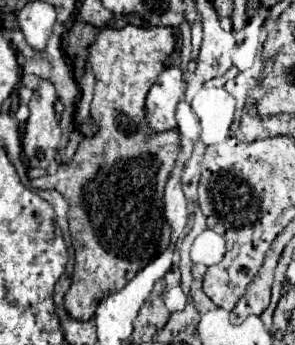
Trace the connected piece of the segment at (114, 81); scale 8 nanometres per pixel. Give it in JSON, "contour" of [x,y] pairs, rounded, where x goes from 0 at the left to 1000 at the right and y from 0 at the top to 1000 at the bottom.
{"contour":[[[569,78],[346,84],[305,136],[305,183],[325,217],[305,333],[332,380],[278,403],[244,467],[210,472],[190,501],[102,519],[115,548],[190,548],[237,588],[231,646],[258,762],[217,890],[264,930],[312,925],[353,861],[407,843],[576,710],[549,565],[610,438],[610,391],[603,380],[522,386],[495,357],[488,287],[583,148],[590,96]]]}

